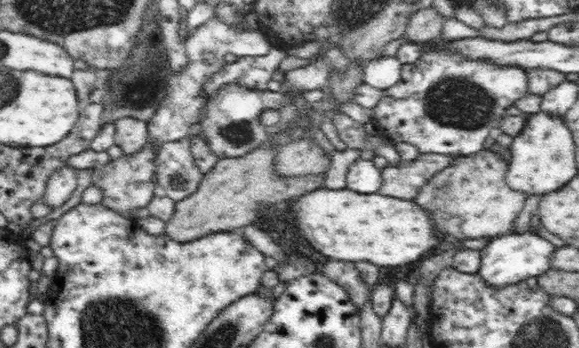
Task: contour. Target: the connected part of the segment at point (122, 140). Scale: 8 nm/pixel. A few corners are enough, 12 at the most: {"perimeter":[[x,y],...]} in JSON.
{"perimeter":[[132,117],[115,122],[115,145],[123,155],[147,143],[147,122]]}

